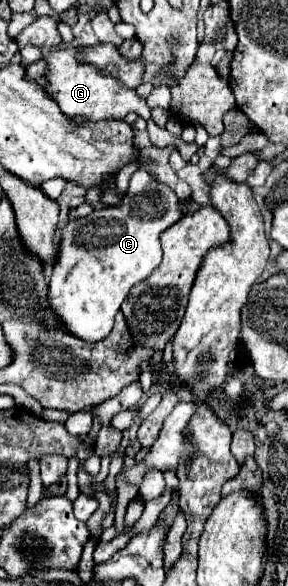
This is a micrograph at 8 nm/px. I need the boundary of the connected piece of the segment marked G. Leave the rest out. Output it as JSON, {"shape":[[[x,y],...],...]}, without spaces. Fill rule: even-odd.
{"shape":[[[71,44],[69,48],[59,48],[59,50],[47,50],[47,48],[37,48],[37,46],[25,46],[21,48],[23,64],[29,66],[35,60],[43,58],[47,60],[47,80],[49,80],[49,96],[59,104],[63,114],[77,114],[77,116],[87,116],[91,122],[97,120],[109,120],[109,118],[125,118],[129,112],[137,112],[141,118],[149,120],[151,108],[147,106],[145,98],[141,98],[133,88],[125,86],[121,80],[115,76],[99,70],[93,64],[81,62],[79,56],[79,46]]]}

